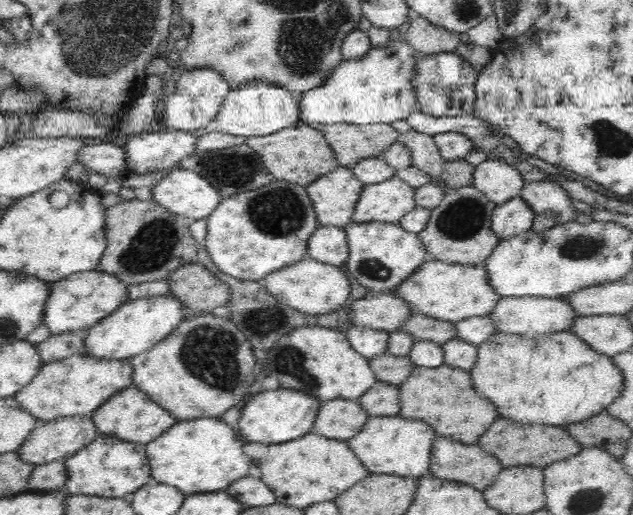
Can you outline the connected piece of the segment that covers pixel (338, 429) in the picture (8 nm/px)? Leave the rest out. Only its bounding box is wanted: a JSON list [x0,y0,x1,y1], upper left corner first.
[313,398,370,440]

